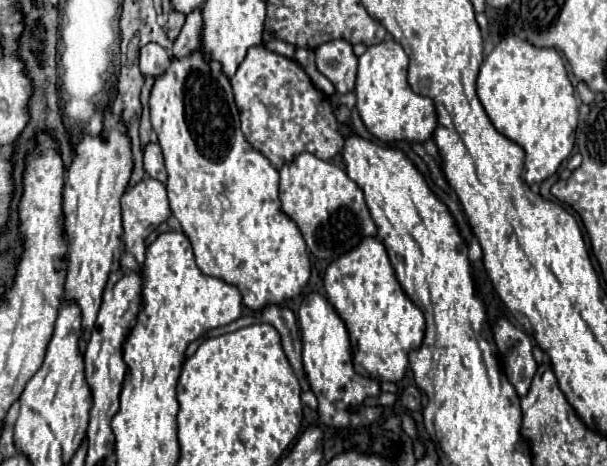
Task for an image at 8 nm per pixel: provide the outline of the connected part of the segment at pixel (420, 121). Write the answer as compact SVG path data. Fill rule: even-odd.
M394 38L370 46L360 56L356 78L356 108L366 128L384 142L394 140L424 142L432 136L436 128L436 114L432 100L414 94L406 80L406 74L408 74L408 56Z

